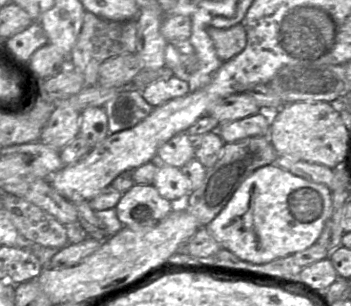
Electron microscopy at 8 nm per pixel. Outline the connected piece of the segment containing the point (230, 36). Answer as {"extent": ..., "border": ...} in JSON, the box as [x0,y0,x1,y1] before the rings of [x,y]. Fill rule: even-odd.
{"extent":[208,23,247,62],"border":[[[242,23],[227,29],[208,27],[218,58],[225,62],[240,54],[247,44],[247,34]]]}

